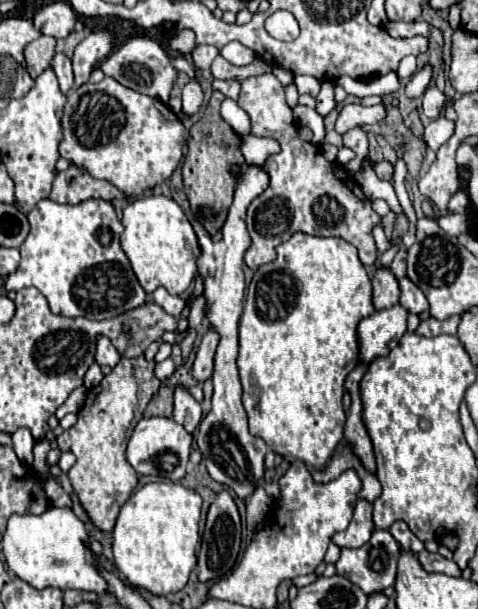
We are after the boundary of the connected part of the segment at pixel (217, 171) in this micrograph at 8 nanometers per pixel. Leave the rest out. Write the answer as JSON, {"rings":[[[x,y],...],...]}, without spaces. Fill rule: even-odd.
{"rings":[[[214,91],[202,119],[190,127],[188,155],[182,165],[184,191],[190,201],[190,209],[208,233],[218,233],[226,221],[226,215],[228,215],[228,209],[230,209],[230,203],[234,197],[236,179],[238,179],[232,173],[232,167],[246,165],[242,153],[240,153],[242,137],[238,133],[234,133],[234,129],[220,117],[222,101],[224,101],[224,95],[220,91]]]}

